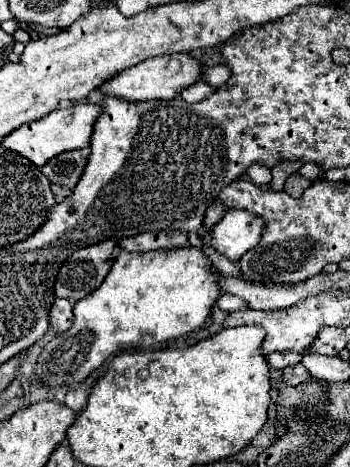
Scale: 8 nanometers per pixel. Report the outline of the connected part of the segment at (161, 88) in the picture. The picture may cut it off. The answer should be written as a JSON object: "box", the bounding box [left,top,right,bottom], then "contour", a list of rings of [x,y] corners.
{"box":[100,52,202,102],"contour":[[[174,52],[174,54],[164,54],[158,58],[150,58],[146,62],[140,62],[134,68],[128,68],[114,76],[112,80],[104,82],[100,92],[104,96],[116,96],[122,100],[130,102],[144,102],[144,100],[170,100],[176,94],[180,94],[184,88],[196,84],[202,78],[202,64],[200,60],[192,58],[186,52]]]}

